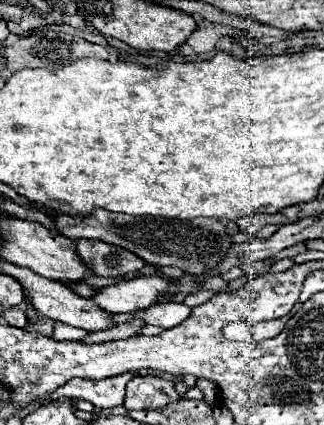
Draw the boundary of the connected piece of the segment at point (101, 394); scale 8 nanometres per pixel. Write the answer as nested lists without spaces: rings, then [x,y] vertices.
[[[123,373],[117,377],[107,377],[99,381],[89,381],[89,379],[69,379],[65,385],[61,385],[57,391],[53,391],[47,399],[41,399],[43,405],[49,401],[55,401],[59,397],[77,397],[93,403],[97,409],[109,409],[109,407],[119,407],[121,399],[125,399],[125,385],[133,379],[133,373]]]

